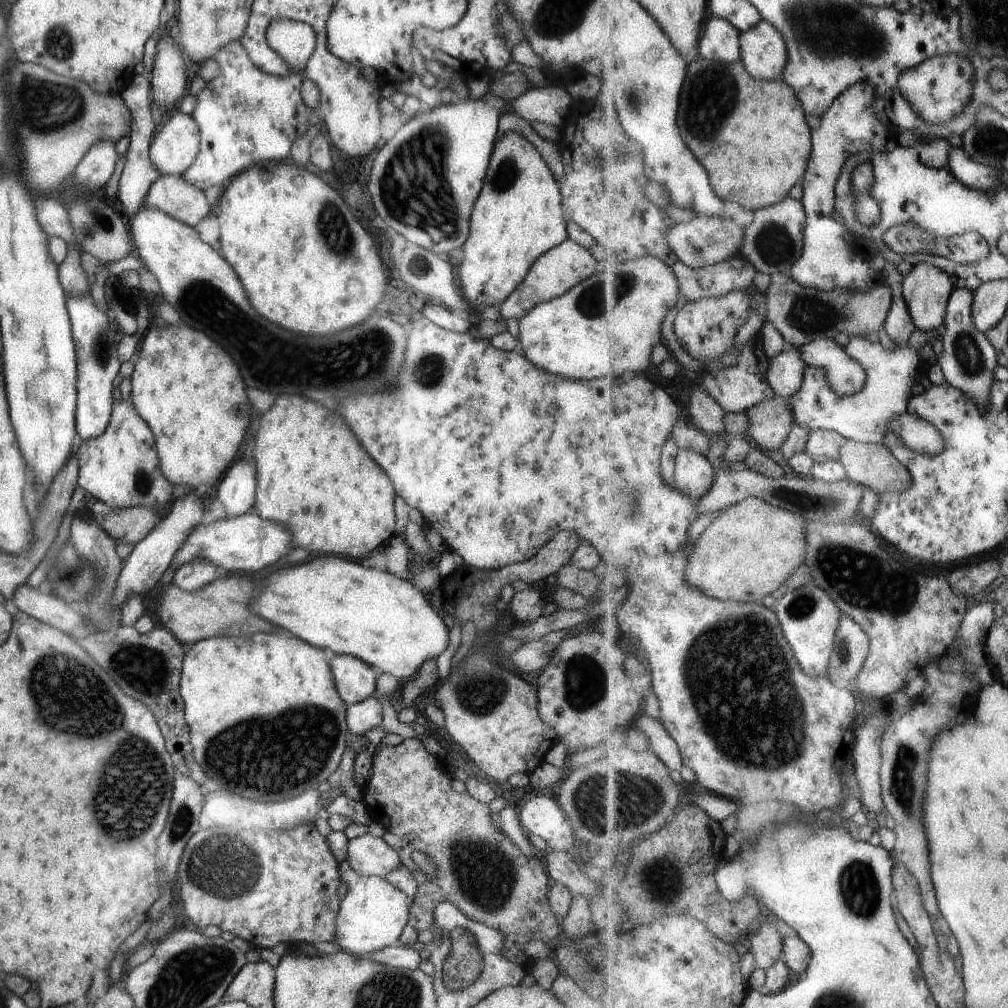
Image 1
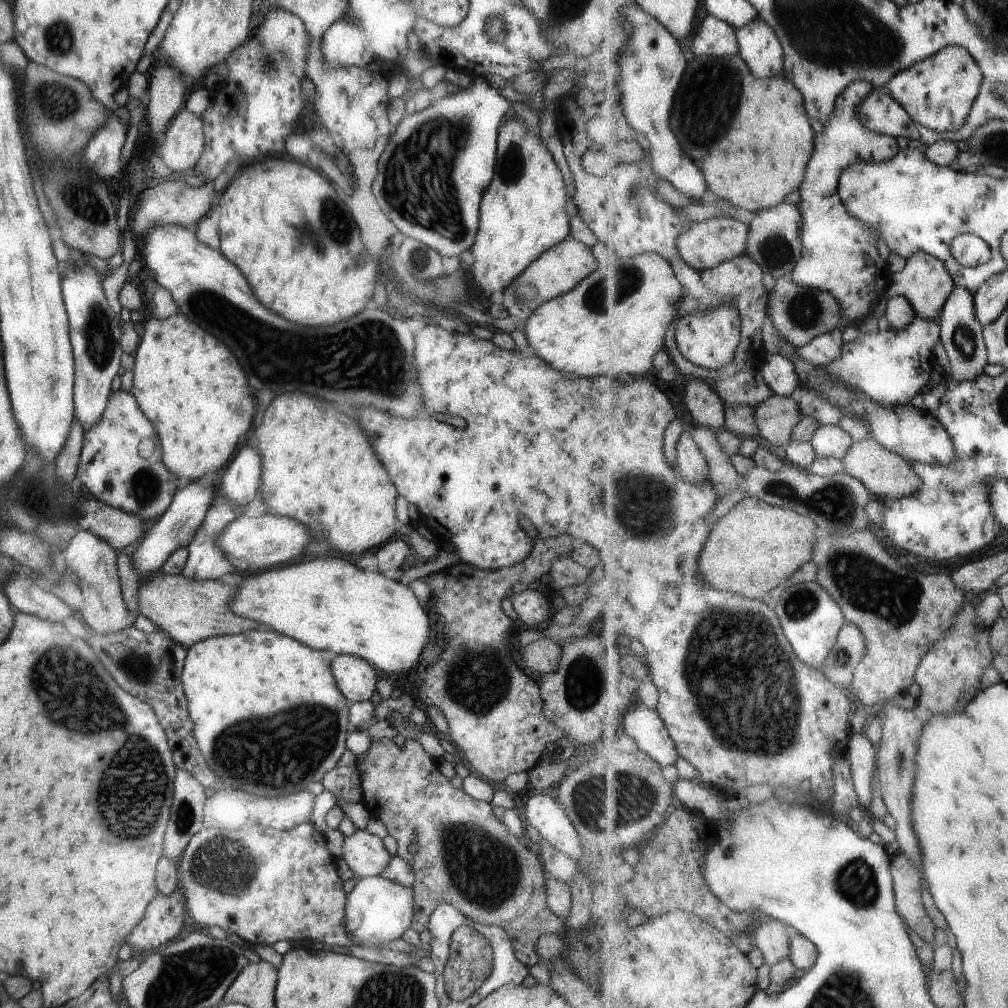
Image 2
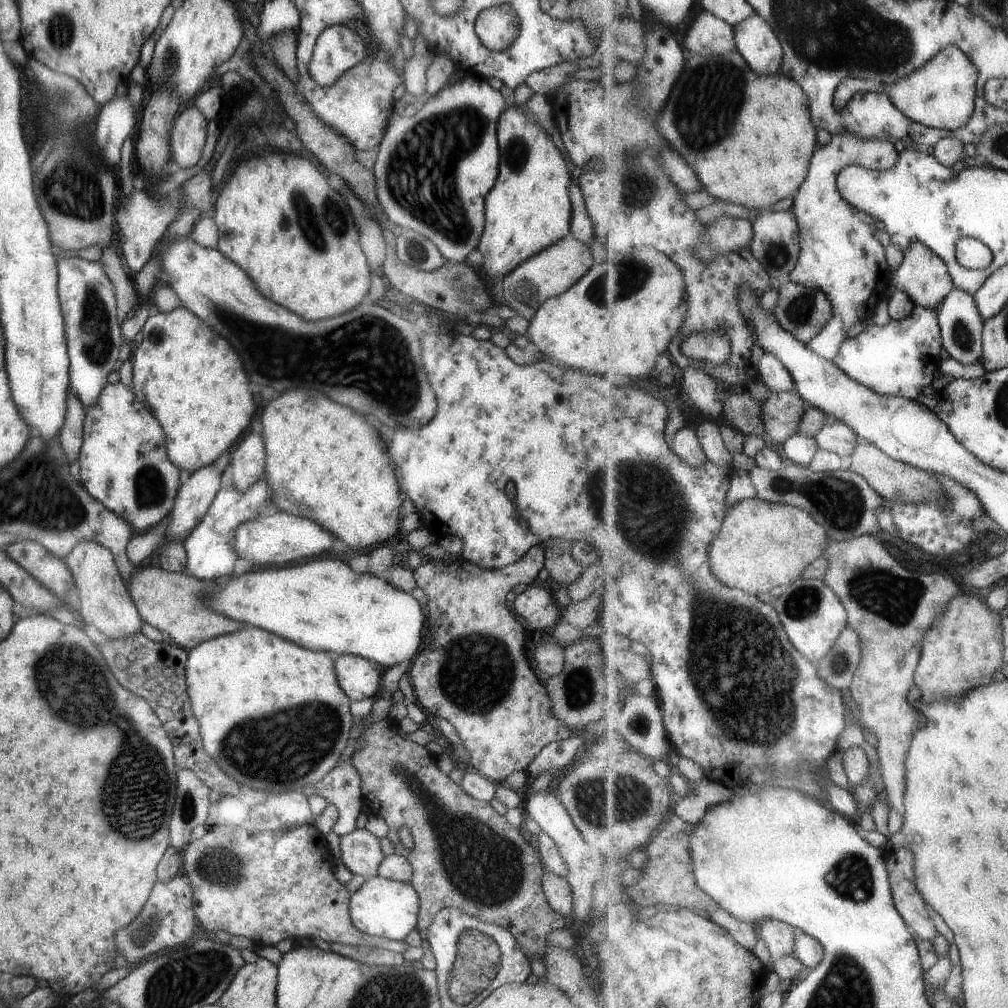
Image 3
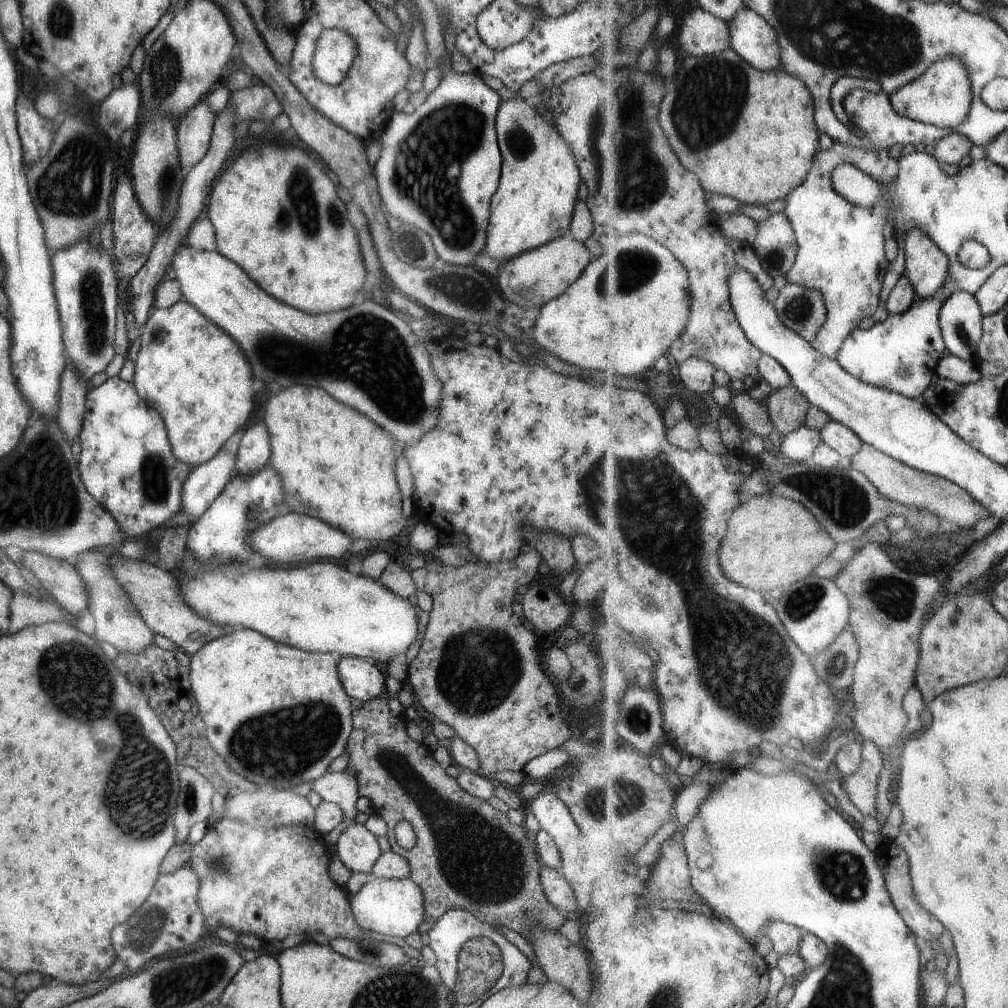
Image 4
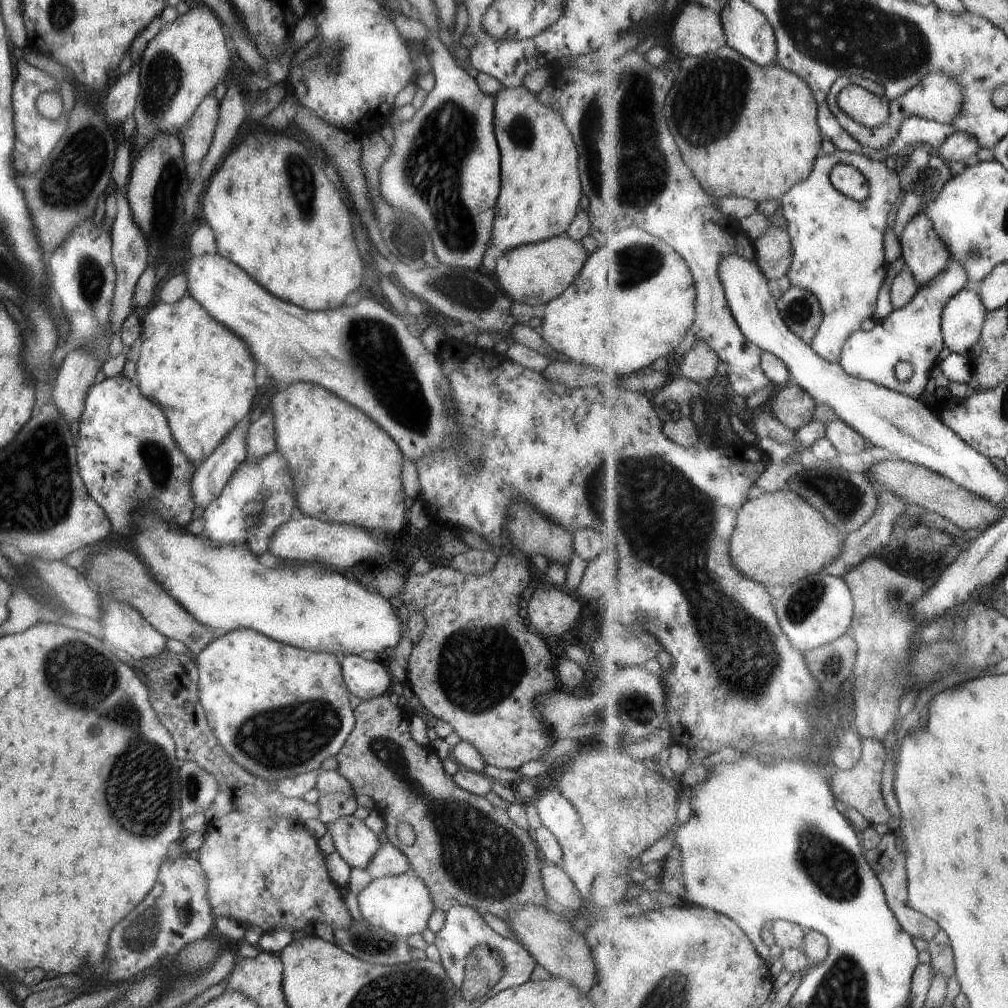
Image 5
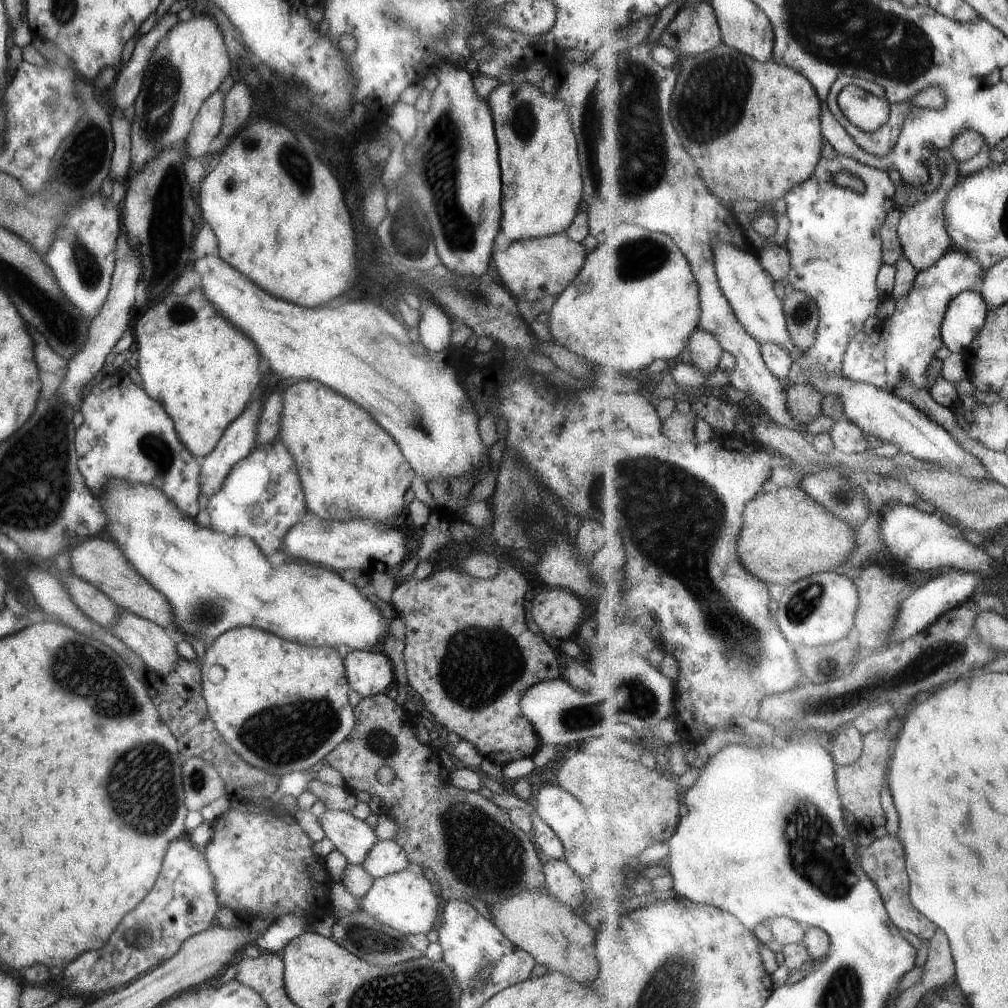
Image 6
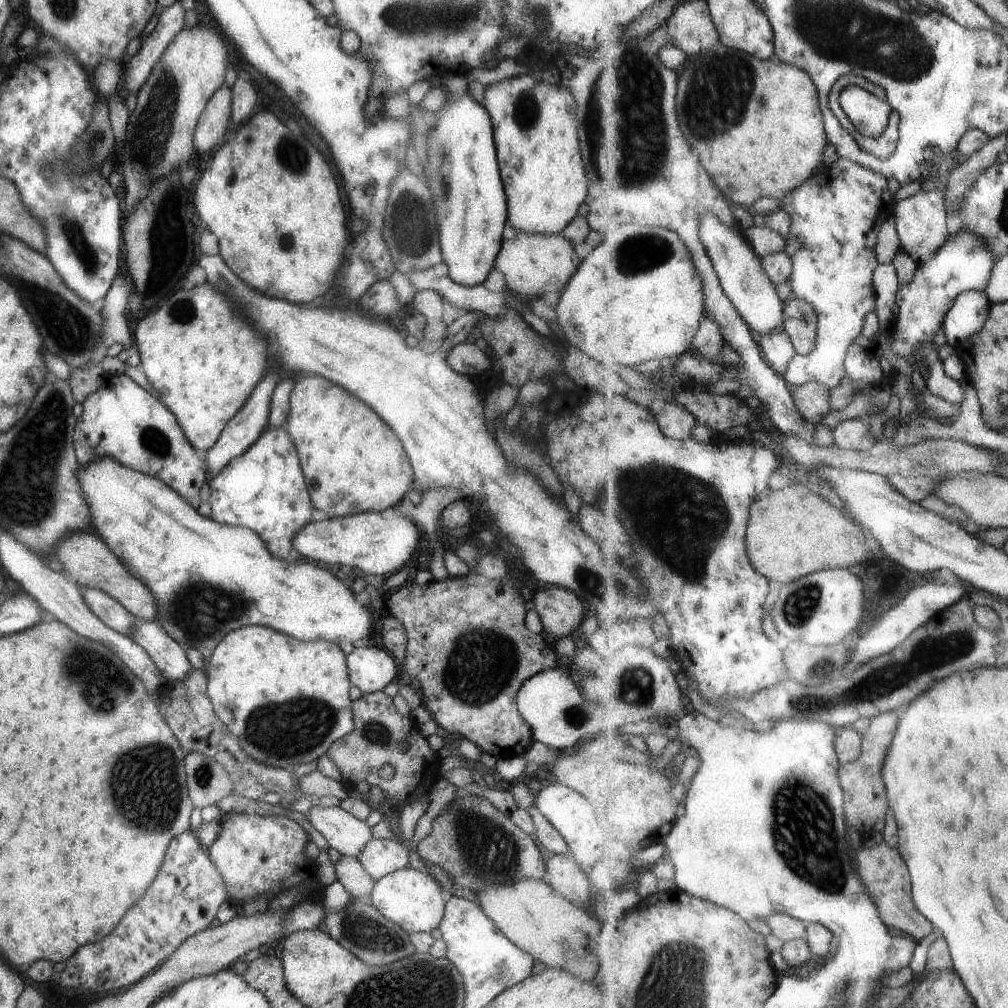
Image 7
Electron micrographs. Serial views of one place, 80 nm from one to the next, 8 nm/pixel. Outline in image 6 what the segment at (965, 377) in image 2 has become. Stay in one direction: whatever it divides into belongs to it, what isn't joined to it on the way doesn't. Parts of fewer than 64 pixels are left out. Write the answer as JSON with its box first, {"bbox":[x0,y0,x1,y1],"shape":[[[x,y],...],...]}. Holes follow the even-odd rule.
{"bbox":[942,291,989,354],"shape":[[[966,291],[955,297],[949,306],[942,325],[942,338],[951,353],[963,354],[984,331],[989,306],[980,292]]]}

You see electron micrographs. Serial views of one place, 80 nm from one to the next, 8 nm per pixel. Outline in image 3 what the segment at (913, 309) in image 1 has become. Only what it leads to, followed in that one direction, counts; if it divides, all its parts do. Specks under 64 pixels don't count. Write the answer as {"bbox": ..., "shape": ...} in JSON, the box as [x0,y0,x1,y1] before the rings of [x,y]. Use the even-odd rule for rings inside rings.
{"bbox":[887,241,954,310],"shape":[[[917,241],[904,252],[903,264],[892,277],[887,297],[891,297],[895,289],[901,289],[907,291],[917,305],[937,310],[954,287],[947,263],[931,247]]]}

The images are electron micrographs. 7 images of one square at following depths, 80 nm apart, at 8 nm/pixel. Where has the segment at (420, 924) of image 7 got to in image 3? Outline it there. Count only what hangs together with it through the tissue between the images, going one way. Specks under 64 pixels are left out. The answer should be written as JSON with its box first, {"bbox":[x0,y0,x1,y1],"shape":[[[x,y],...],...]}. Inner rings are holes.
{"bbox":[348,875,418,941],"shape":[[[375,875],[350,895],[348,913],[352,925],[357,930],[372,937],[401,941],[410,931],[416,928],[418,913],[418,896],[410,882],[394,881]]]}

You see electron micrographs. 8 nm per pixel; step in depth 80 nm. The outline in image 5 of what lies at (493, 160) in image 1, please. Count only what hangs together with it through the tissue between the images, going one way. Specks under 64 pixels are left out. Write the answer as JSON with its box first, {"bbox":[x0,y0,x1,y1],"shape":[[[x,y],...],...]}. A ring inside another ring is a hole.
{"bbox":[489,85,585,252],"shape":[[[522,85],[495,94],[493,131],[500,153],[500,190],[493,206],[489,244],[501,252],[564,235],[585,201],[577,150],[557,110],[543,106]]]}

